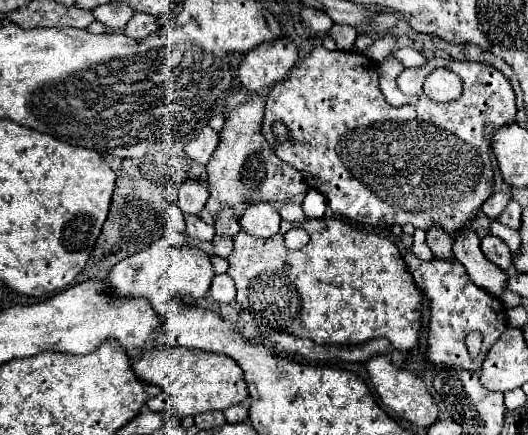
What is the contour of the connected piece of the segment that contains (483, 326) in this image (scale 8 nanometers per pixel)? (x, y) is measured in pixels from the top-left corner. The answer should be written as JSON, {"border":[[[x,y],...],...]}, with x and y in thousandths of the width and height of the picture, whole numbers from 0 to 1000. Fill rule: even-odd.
{"border":[[[769,575],[765,602],[784,634],[784,648],[803,671],[803,680],[818,694],[814,759],[811,759],[811,828],[818,837],[837,837],[848,846],[879,846],[890,855],[909,855],[909,837],[932,791],[958,754],[958,708],[943,680],[928,680],[928,671],[905,662],[883,630],[883,616],[867,607],[867,598],[848,593],[818,593],[811,602],[784,589],[780,575]],[[890,763],[913,768],[913,805],[905,818],[890,818],[883,800],[883,772]]]}

